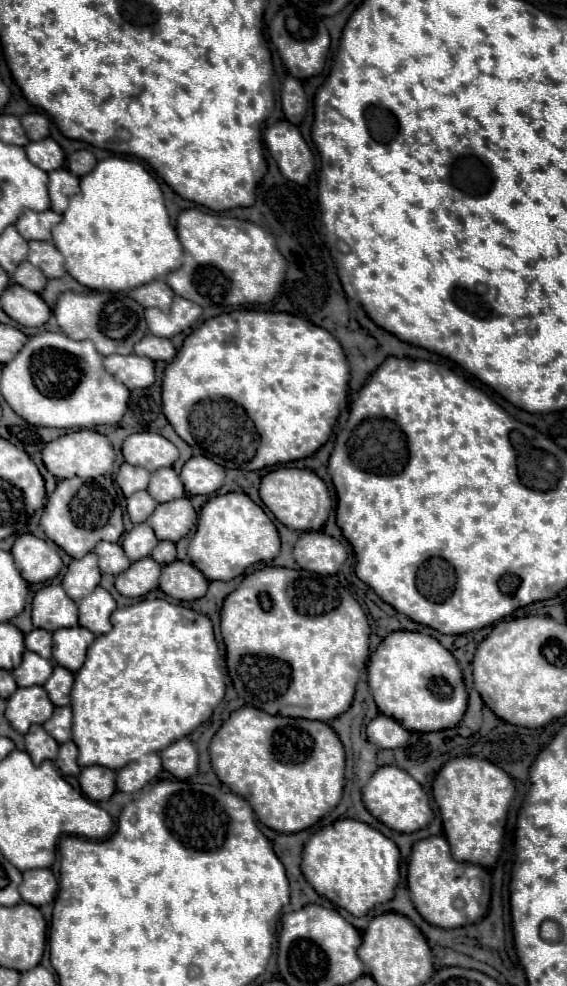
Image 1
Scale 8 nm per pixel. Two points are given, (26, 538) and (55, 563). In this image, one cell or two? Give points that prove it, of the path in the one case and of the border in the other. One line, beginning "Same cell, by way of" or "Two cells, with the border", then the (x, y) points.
Same cell, by way of (55, 562)

